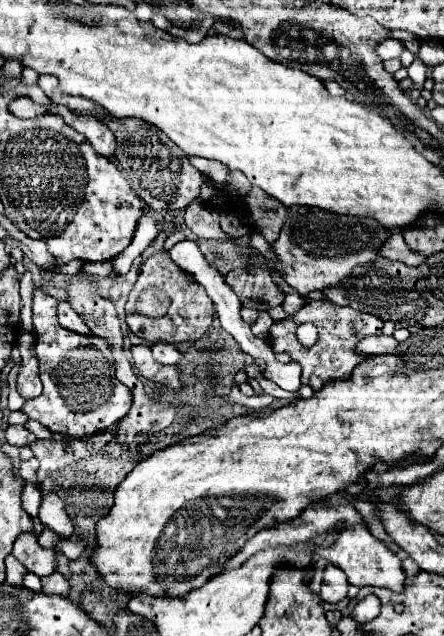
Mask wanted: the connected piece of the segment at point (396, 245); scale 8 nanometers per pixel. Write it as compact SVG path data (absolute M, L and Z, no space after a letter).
M394 231L392 237L384 243L384 247L380 249L380 255L390 259L390 261L400 261L404 265L410 265L410 267L416 267L420 263L424 263L424 255L420 255L418 251L412 251L406 243L404 243L404 237L400 235L400 231Z

